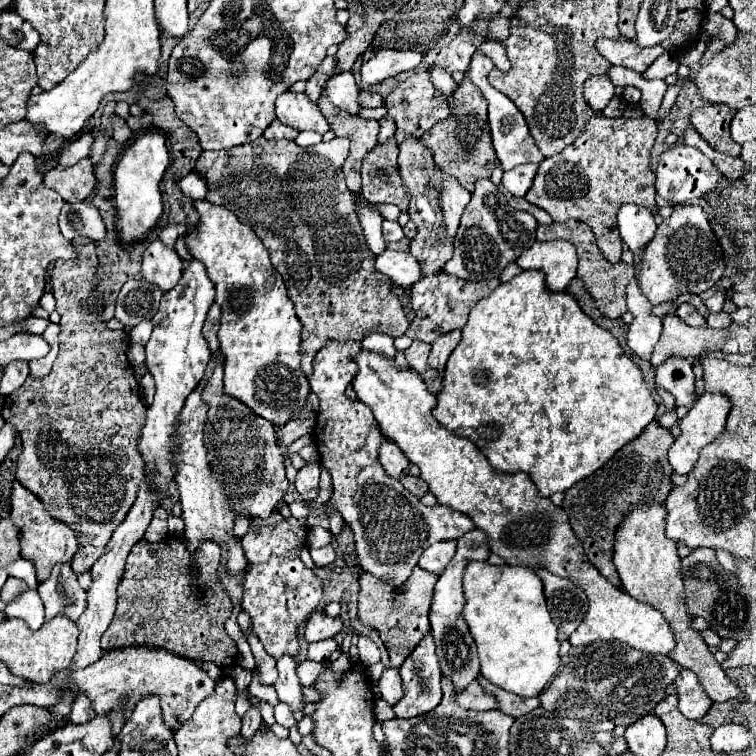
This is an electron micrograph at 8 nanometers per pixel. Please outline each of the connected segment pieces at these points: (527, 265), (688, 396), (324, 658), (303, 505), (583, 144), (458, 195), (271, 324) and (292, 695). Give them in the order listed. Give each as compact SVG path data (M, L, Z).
M535 242L527 248L517 264L521 270L541 270L545 274L545 286L551 292L563 292L577 272L577 254L571 242Z
M669 358L661 366L657 366L655 374L657 386L665 388L673 398L675 406L687 406L691 408L697 402L697 392L695 392L695 374L693 366L685 358Z
M327 638L327 640L319 640L319 642L313 642L309 644L309 654L307 658L309 660L315 660L315 662L329 662L329 656L337 650L337 642L333 638Z
M303 500L291 502L289 508L291 508L291 516L293 518L307 518L311 514L311 506L307 502L303 502Z
M595 112L577 140L565 152L545 158L539 164L535 182L525 200L543 208L555 222L569 218L585 222L597 236L597 244L611 264L621 260L621 236L617 212L621 204L655 208L655 172L651 170L651 146L657 138L657 124L649 116L607 118Z
M443 172L443 188L439 194L441 206L443 206L443 216L445 216L445 230L455 236L457 228L459 228L459 220L461 214L465 210L465 206L471 200L471 194L461 188L455 180L451 180L451 176L447 172Z
M195 200L199 222L197 228L185 234L185 246L195 260L203 262L209 278L215 284L215 302L221 306L221 328L219 342L221 352L225 354L225 392L247 404L253 412L269 420L273 426L287 424L295 412L301 412L307 404L311 392L307 376L301 370L301 322L295 314L293 302L289 300L287 286L271 266L269 252L263 248L263 242L251 230L251 226L239 222L239 218L223 206L211 204L207 200Z
M283 656L281 660L277 660L279 678L275 682L275 690L279 694L279 700L293 710L295 720L301 720L305 716L303 712L305 696L303 696L303 686L299 684L299 678L295 674L295 666L297 662L291 656Z

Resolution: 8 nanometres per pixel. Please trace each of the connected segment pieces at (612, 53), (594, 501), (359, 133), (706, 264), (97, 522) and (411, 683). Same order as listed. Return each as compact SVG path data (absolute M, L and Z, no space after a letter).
M623 36L619 40L599 38L595 46L599 54L605 56L613 66L625 66L635 72L645 72L665 52L663 46L641 48L635 40L627 40Z
M651 422L641 436L631 440L617 452L605 466L597 472L575 484L565 492L565 500L561 508L567 512L571 528L575 530L577 538L581 540L587 560L605 576L615 588L621 588L619 574L613 564L613 544L615 532L623 518L631 512L633 506L641 504L665 504L669 492L673 490L671 482L671 464L667 460L667 450L673 444L671 430Z
M325 92L321 94L319 102L317 102L321 114L327 118L331 130L337 136L345 136L351 140L351 152L343 164L343 174L345 174L345 182L347 188L355 194L361 192L361 162L363 156L375 148L377 144L377 134L379 134L379 122L377 120L357 120L357 116L351 116L349 112L339 110L337 106L333 106L327 98Z
M677 206L671 216L657 228L651 244L645 246L641 260L639 286L651 304L669 302L681 294L703 294L715 286L725 272L725 256L719 246L719 260L711 246L715 246L715 232L709 224L707 212L701 206Z
M77 238L77 240L73 240L73 244L77 246L75 250L79 252L79 256L77 256L75 260L57 260L57 262L55 262L55 268L53 268L53 272L51 272L51 288L53 288L53 296L55 296L55 300L57 300L57 308L55 308L55 310L61 314L61 322L59 322L59 326L61 326L61 332L59 332L59 346L61 346L61 350L59 350L59 356L57 356L57 360L55 360L55 366L53 366L51 374L47 374L45 378L33 378L33 376L29 376L29 378L25 380L25 384L23 384L19 390L15 390L13 394L9 394L9 396L5 398L1 416L3 416L5 422L9 422L11 426L17 428L17 432L19 432L19 436L21 436L21 442L23 442L21 456L19 456L19 462L17 462L17 480L19 480L25 488L29 488L29 490L43 502L45 510L47 510L53 518L57 518L57 520L65 522L69 528L73 528L73 532L75 532L75 536L77 536L77 540L79 540L79 552L77 552L77 556L73 558L71 568L73 568L75 574L81 574L81 572L91 570L93 562L95 562L95 560L101 556L101 552L105 550L105 546L107 546L107 542L109 542L109 536L113 534L113 528L117 528L117 524L121 524L121 522L125 520L127 512L131 510L131 506L133 506L133 502L135 502L135 498L137 498L139 484L141 484L143 478L145 478L145 476L143 476L143 460L141 460L141 454L137 452L137 436L139 436L141 426L145 424L145 410L147 410L147 406L145 406L145 402L143 402L143 398L141 398L141 394L139 394L139 384L137 384L137 380L135 380L133 366L131 366L129 360L127 360L129 334L123 332L123 330L109 330L109 328L105 326L105 322L103 322L95 312L91 312L91 310L87 310L87 308L81 306L81 300L83 300L83 298L99 298L99 294L97 294L97 266L99 266L99 260L97 260L97 254L95 254L95 244L93 244L93 240L89 240L89 238Z
M427 634L427 636L421 638L421 642L415 646L415 650L401 664L399 674L403 678L405 696L395 706L397 718L415 718L415 716L421 716L425 712L431 712L441 702L441 668L437 664L435 642L433 642L431 634Z

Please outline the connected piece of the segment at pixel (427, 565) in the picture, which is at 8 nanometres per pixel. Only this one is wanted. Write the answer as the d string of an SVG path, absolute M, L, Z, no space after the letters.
M453 540L433 544L433 548L427 548L423 552L423 556L419 560L419 566L429 570L429 572L441 574L445 570L445 566L451 562L451 558L455 556L455 550L457 550L457 542L453 542Z

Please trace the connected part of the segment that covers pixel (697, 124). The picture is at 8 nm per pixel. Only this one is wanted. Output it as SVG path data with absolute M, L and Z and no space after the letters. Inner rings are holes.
M710 104L693 112L691 124L701 134L701 138L709 142L711 148L729 156L739 156L741 146L729 134L729 124L733 116L735 116L735 110L731 110L729 106Z

